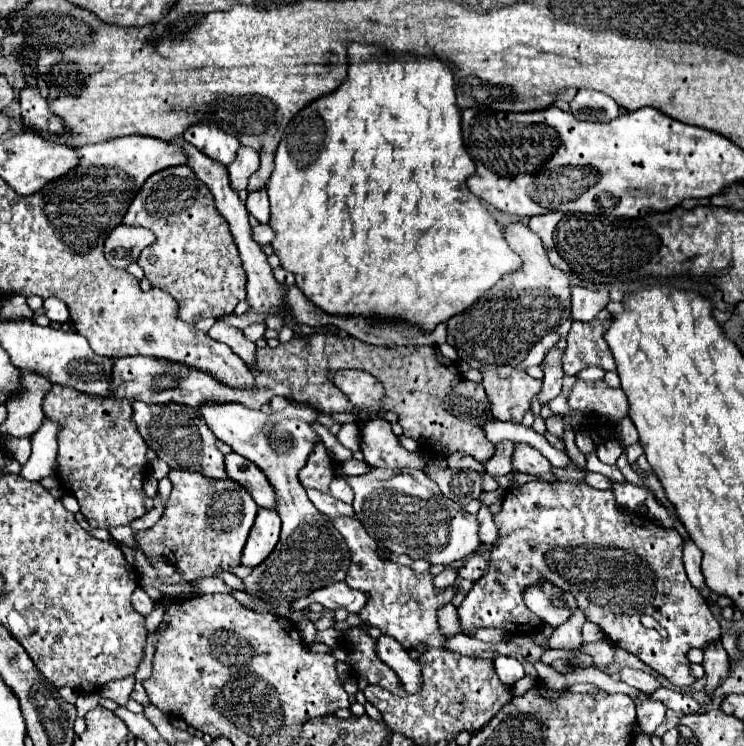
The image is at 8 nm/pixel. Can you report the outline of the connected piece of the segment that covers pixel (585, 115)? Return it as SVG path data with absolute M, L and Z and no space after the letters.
M578 90L570 102L570 112L580 120L608 122L622 114L622 108L606 94L598 90Z

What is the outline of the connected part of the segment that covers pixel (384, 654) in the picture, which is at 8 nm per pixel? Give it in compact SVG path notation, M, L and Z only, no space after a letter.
M380 636L376 652L380 660L384 660L402 680L404 690L408 694L420 692L420 662L410 658L410 654L402 648L400 642L392 640L392 636Z

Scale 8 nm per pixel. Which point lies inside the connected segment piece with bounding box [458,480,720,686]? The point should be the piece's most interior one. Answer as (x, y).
(620, 566)

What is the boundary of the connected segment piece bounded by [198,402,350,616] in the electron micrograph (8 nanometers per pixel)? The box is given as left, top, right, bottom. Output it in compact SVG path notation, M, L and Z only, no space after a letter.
M294 402L274 414L250 410L242 404L204 404L204 408L198 410L214 436L228 444L236 454L256 464L274 486L276 512L282 518L280 544L276 544L274 552L244 578L244 584L248 594L266 602L278 602L280 606L274 610L278 616L288 616L292 600L308 596L328 584L342 582L350 564L350 552L344 538L332 528L330 518L316 510L308 500L304 486L298 480L300 468L306 464L308 454L318 442L318 434L312 430L316 410L308 404Z

